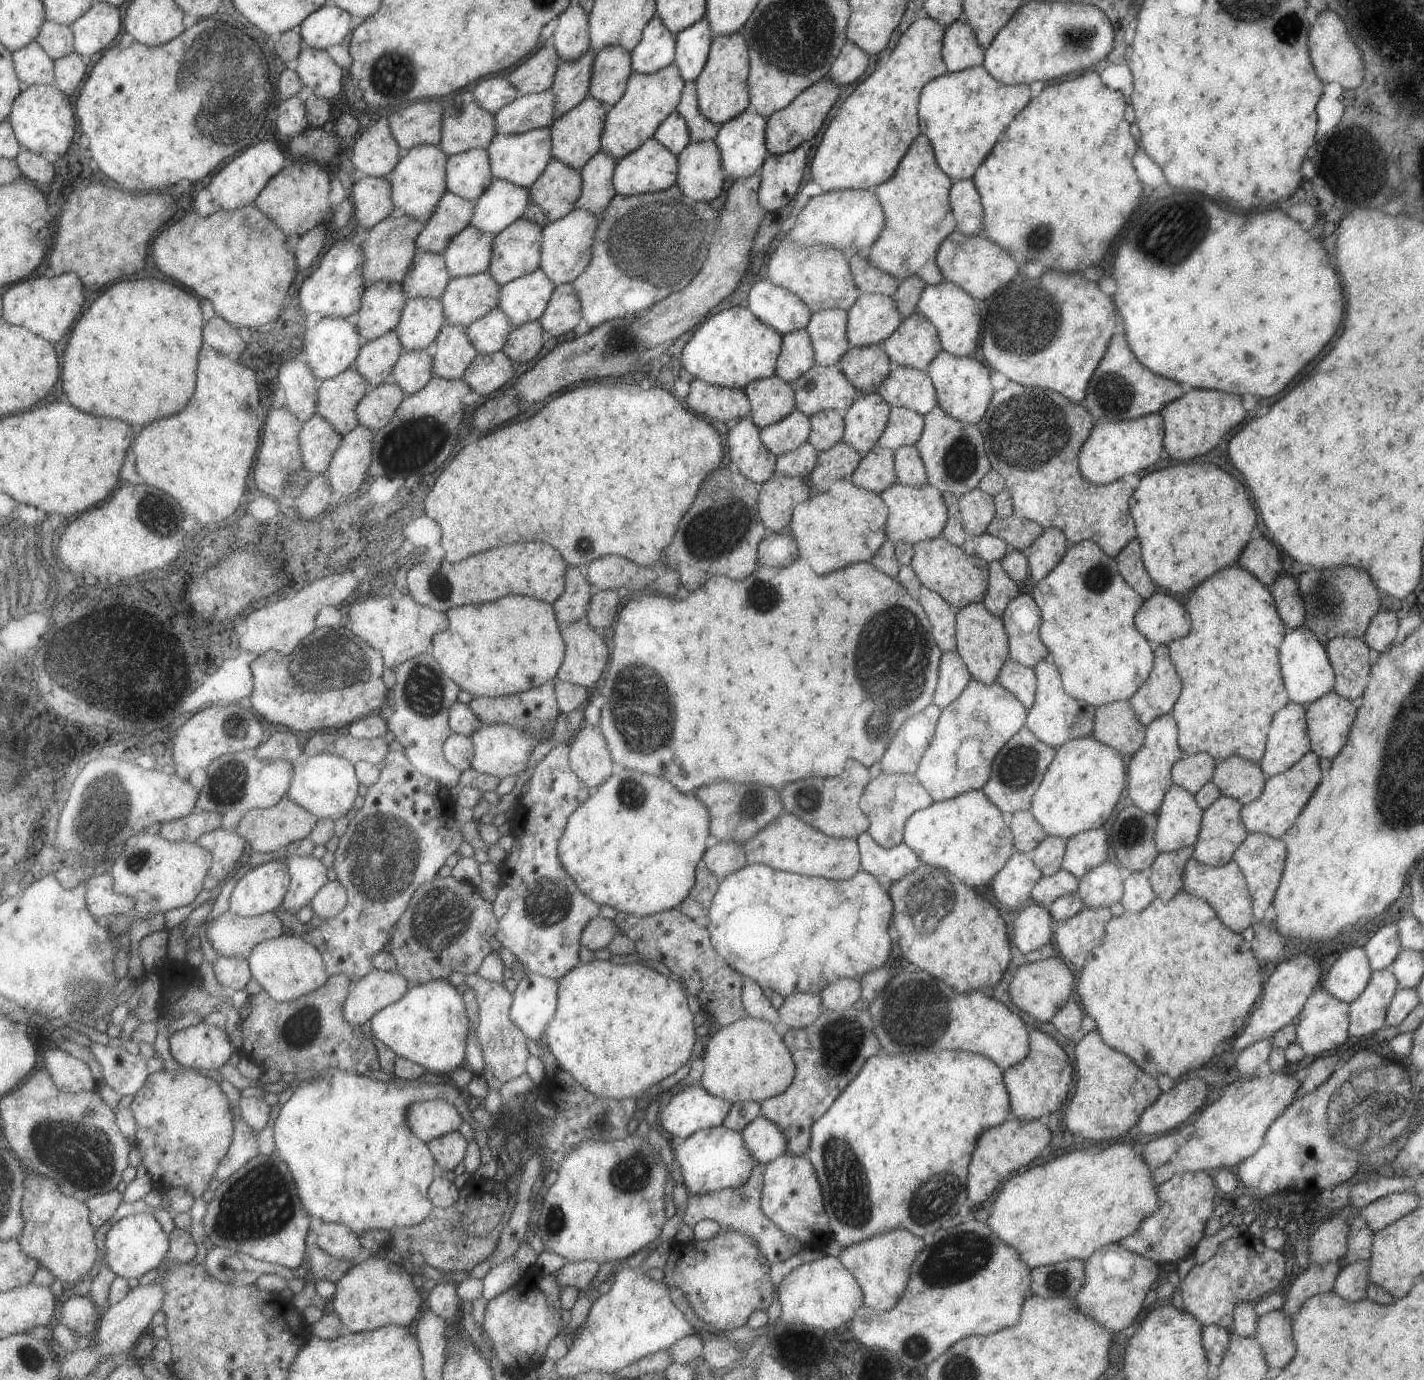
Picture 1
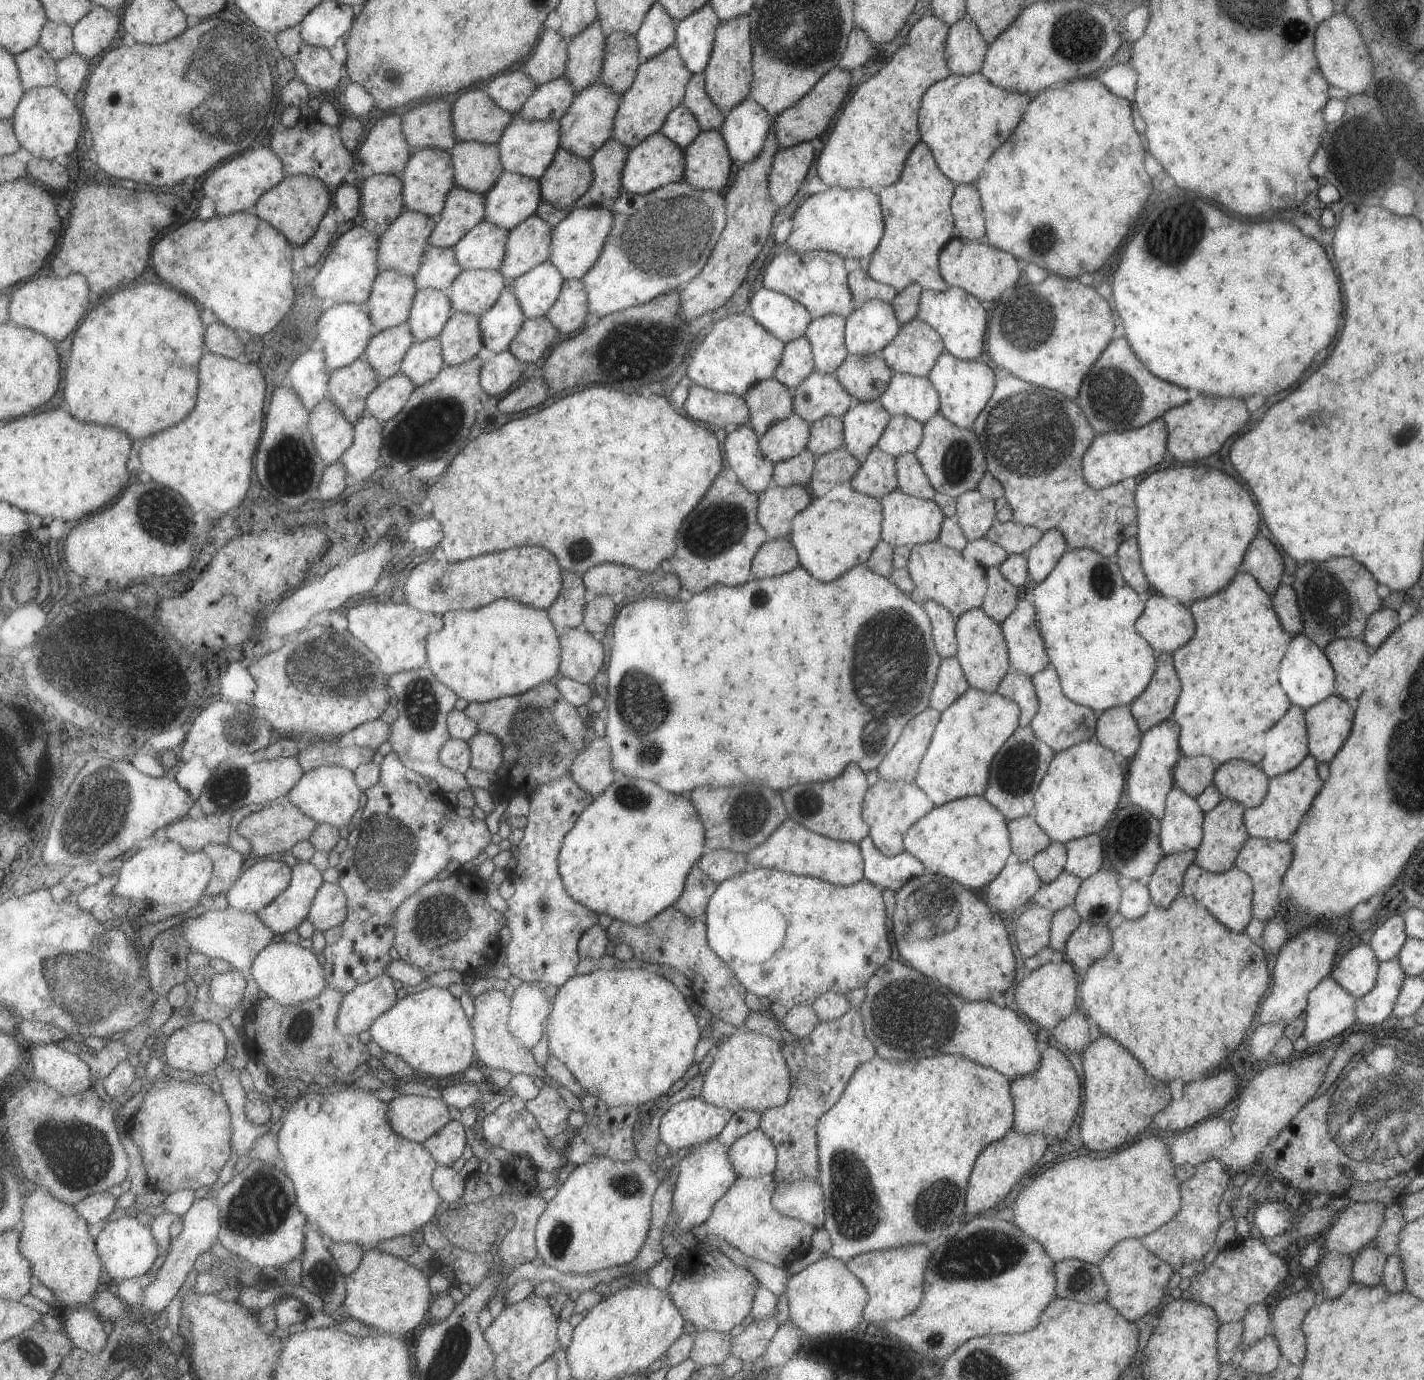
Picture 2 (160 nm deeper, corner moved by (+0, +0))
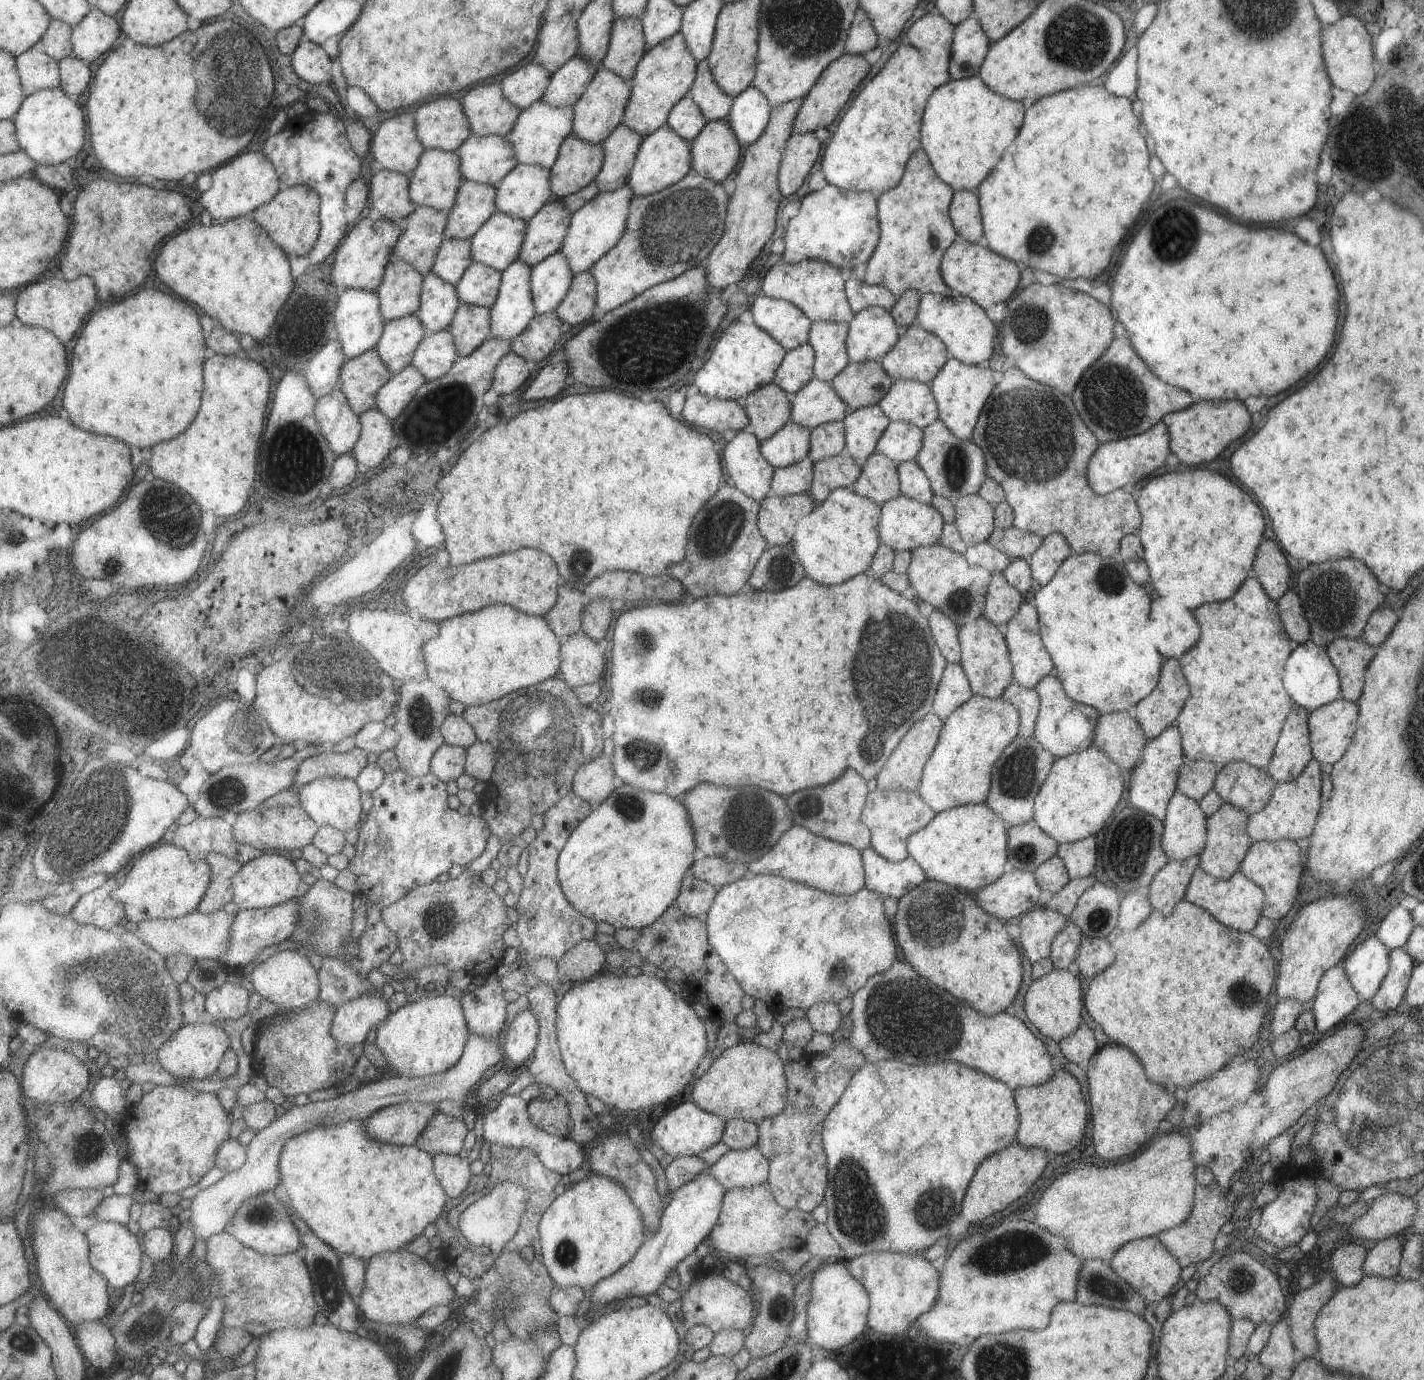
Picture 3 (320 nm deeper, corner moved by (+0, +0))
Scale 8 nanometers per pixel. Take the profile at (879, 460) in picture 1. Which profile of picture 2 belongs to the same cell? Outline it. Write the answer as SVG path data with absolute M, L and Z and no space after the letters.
M872 448L849 481L855 492L879 501L884 494L889 494L898 488L894 458L877 448Z

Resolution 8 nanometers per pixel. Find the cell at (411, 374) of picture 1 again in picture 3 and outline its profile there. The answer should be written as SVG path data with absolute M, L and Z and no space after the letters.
M450 329L429 333L417 347L412 365L416 366L428 381L434 381L450 373L460 357L456 338Z

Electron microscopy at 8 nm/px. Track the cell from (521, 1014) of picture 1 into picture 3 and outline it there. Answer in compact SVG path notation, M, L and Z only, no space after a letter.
M530 1008L527 1010L519 1010L504 1032L505 1041L503 1042L502 1054L507 1060L505 1064L518 1069L523 1067L533 1054L537 1042L537 1033L538 1022L536 1021L532 1010Z

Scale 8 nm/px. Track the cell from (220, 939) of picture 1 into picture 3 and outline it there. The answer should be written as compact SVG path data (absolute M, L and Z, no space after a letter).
M197 910L184 917L143 921L138 924L137 934L152 949L166 958L169 955L183 954L194 959L218 960L232 945L232 928L235 922L236 916L231 916L222 910L214 913L201 913Z

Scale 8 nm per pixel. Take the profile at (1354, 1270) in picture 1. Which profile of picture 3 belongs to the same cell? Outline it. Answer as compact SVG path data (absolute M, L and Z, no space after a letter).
M1390 1236L1368 1246L1362 1269L1365 1274L1389 1278L1398 1274L1403 1238Z

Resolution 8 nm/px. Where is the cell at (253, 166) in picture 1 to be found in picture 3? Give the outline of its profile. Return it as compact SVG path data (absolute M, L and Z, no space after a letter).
M245 152L235 157L232 161L221 165L211 173L212 186L207 192L197 195L202 206L209 210L215 223L225 223L237 217L251 216L256 208L271 202L283 189L276 166L261 152Z

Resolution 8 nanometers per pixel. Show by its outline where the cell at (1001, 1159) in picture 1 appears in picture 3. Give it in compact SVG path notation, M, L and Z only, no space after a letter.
M1017 1142L989 1155L975 1169L967 1185L962 1198L960 1216L972 1227L987 1216L1007 1208L1011 1202L1022 1197L1031 1188L1031 1184L1041 1176L1041 1172L1045 1170L1047 1158L1049 1155L1043 1149L1021 1147Z

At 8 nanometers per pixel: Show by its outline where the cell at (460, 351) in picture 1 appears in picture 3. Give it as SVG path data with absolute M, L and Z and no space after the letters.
M461 303L450 330L456 338L461 357L468 357L475 349L483 345L491 337L491 310L487 307Z

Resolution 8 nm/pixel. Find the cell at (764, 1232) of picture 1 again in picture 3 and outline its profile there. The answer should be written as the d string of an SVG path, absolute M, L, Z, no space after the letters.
M768 1181L754 1187L729 1189L722 1196L717 1222L707 1238L713 1243L714 1252L733 1260L749 1256L767 1256L783 1248L804 1246L809 1230L816 1225L811 1213L779 1206L773 1198Z

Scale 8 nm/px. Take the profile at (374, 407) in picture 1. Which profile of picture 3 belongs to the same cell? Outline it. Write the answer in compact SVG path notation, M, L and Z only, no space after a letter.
M408 366L400 373L393 374L391 380L380 388L376 406L385 416L395 420L404 413L427 382L425 375L416 366Z

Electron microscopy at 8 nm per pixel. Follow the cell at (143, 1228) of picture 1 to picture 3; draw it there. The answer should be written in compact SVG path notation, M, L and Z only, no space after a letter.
M100 1219L85 1234L91 1248L90 1258L92 1265L101 1274L104 1274L112 1289L125 1288L129 1284L136 1282L137 1276L141 1274L143 1268L143 1251L141 1235L133 1235L129 1228L121 1223Z

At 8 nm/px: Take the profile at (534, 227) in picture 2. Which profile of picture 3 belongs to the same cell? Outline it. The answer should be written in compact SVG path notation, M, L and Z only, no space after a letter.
M557 198L547 201L527 222L527 233L517 259L530 267L562 247L570 212Z

